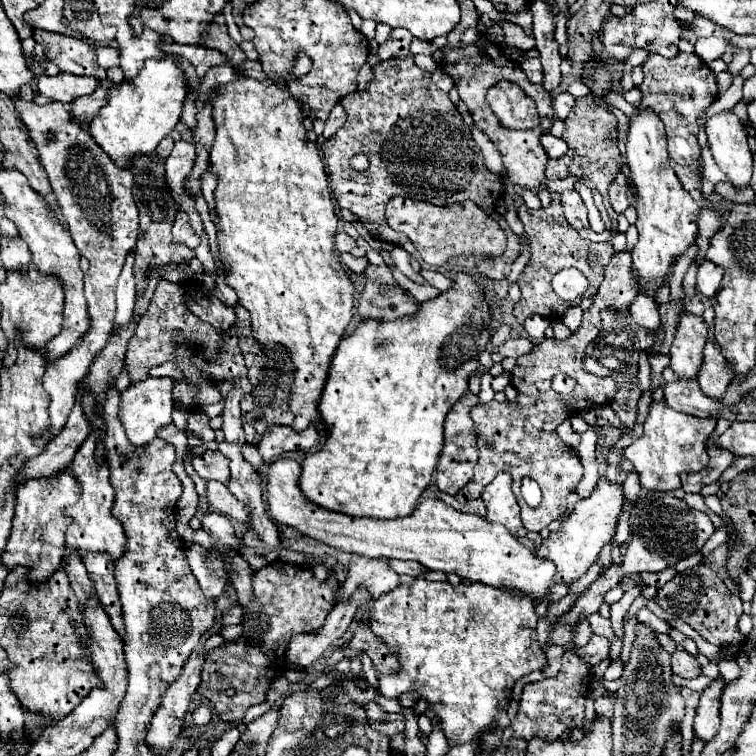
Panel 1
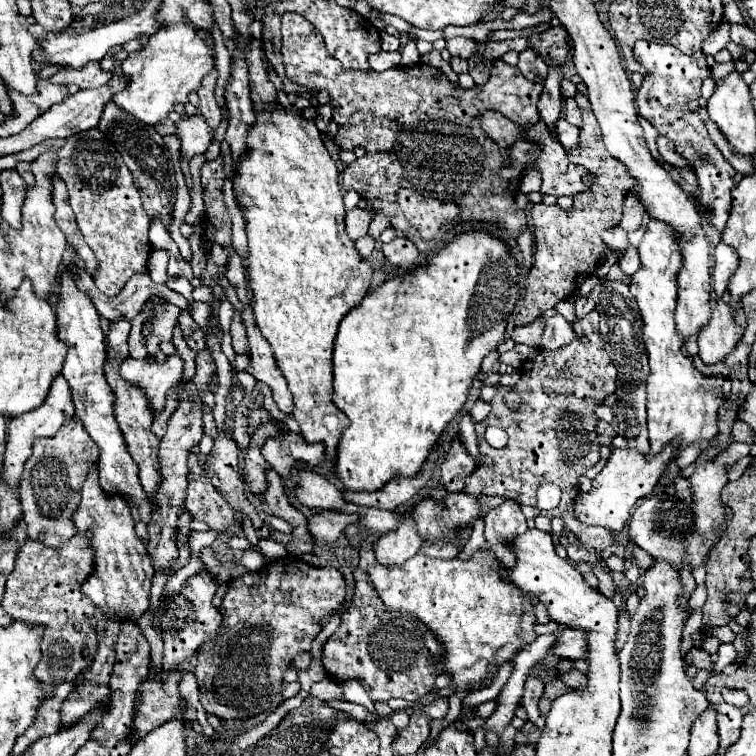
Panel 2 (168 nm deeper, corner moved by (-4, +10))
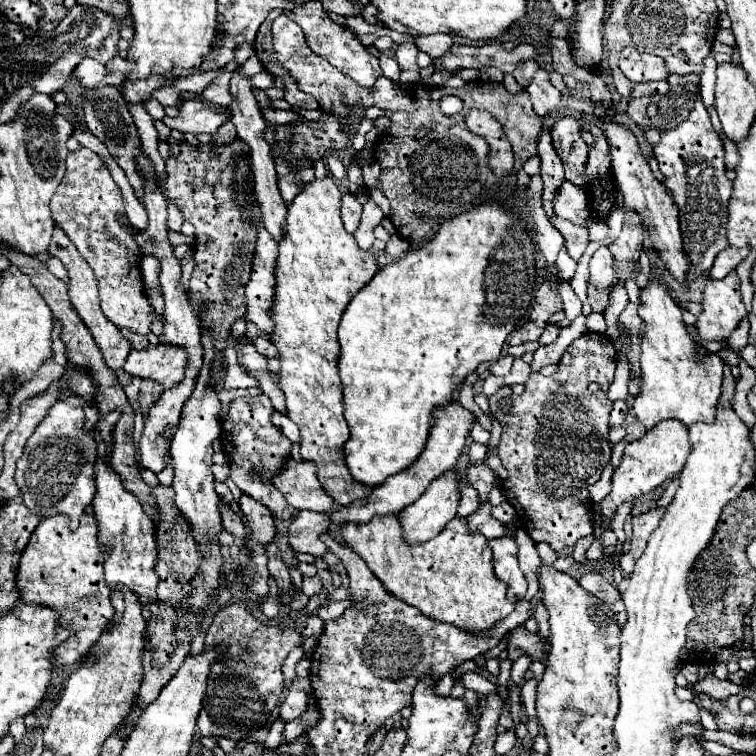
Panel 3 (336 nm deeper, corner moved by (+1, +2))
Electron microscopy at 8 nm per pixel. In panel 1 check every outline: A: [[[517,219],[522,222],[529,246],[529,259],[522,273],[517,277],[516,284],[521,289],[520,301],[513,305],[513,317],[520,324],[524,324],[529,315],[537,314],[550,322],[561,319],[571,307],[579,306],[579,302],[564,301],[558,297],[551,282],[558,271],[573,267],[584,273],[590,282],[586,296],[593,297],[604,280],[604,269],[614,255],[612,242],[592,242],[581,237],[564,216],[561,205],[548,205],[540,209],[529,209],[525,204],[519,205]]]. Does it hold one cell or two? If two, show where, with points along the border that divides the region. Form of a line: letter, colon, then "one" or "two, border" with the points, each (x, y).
A: one

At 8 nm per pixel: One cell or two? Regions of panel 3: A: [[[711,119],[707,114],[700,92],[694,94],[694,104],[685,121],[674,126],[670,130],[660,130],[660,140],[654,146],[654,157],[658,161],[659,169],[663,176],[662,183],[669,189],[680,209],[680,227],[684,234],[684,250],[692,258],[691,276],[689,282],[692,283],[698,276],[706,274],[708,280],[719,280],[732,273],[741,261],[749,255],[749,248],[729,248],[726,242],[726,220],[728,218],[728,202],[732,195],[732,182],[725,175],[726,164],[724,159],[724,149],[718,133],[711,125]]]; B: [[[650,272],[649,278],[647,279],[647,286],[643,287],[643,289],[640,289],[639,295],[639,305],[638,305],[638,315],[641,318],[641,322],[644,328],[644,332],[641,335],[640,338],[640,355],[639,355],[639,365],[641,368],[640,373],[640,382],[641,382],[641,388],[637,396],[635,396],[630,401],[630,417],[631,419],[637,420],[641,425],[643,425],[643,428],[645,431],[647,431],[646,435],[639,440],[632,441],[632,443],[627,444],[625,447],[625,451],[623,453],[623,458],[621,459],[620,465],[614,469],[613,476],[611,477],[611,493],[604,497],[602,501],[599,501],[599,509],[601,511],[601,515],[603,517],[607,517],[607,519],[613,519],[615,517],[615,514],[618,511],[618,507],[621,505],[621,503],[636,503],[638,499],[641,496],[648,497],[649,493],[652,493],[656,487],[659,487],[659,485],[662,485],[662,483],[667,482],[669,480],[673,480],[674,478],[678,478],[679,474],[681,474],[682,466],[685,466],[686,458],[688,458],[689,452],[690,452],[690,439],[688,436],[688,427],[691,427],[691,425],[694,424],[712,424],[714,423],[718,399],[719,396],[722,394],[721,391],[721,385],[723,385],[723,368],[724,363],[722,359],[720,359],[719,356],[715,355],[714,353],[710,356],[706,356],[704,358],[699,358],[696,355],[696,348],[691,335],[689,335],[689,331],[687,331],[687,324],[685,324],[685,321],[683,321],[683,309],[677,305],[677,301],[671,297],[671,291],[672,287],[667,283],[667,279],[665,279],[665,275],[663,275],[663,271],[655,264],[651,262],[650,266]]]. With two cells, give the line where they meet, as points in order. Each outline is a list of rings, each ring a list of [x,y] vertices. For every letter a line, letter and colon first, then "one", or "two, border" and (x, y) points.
A: two, border (727, 247), (714, 258), (707, 274)
B: two, border (687, 428), (678, 420), (666, 419), (647, 432)

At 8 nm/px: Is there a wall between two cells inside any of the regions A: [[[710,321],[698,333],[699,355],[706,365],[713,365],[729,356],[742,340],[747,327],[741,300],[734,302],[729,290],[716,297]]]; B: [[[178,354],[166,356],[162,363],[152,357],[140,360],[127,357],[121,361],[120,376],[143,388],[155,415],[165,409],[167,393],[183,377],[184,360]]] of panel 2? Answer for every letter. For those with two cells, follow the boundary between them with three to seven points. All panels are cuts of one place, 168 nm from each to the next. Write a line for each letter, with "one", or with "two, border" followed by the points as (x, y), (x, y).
A: one
B: one

